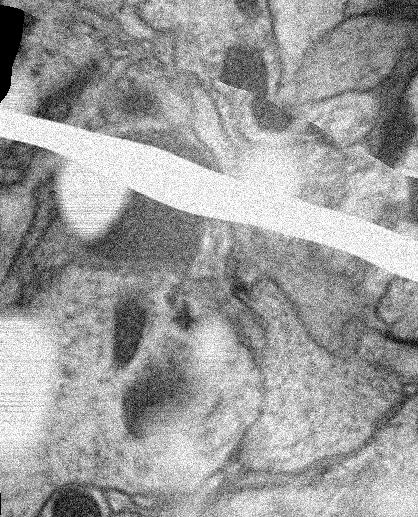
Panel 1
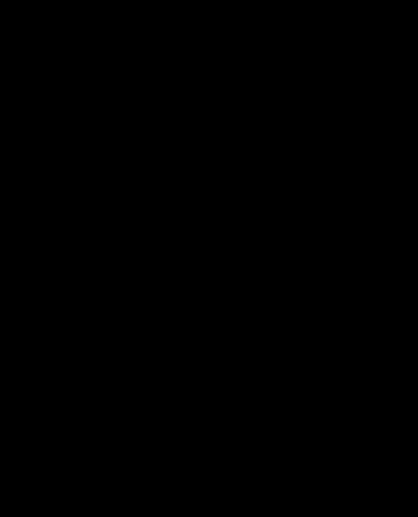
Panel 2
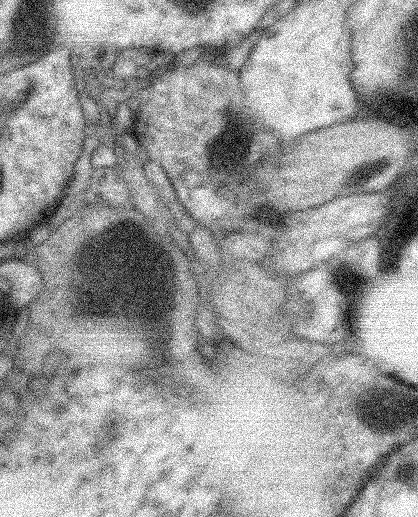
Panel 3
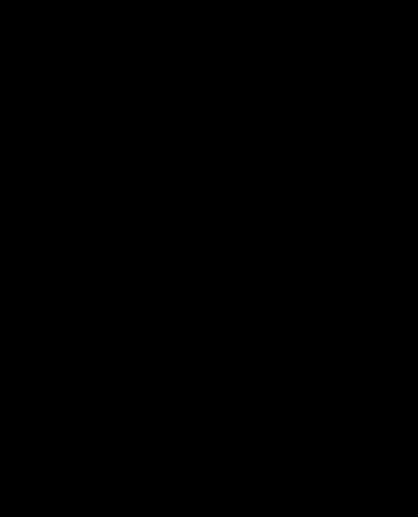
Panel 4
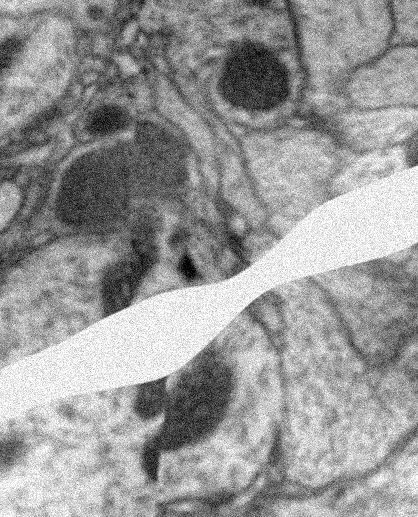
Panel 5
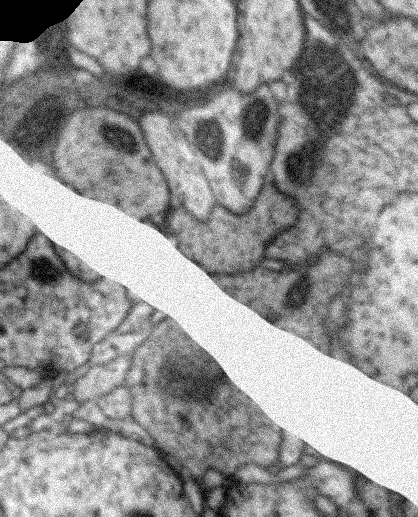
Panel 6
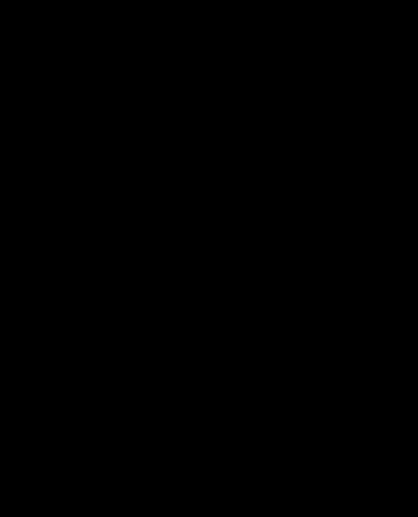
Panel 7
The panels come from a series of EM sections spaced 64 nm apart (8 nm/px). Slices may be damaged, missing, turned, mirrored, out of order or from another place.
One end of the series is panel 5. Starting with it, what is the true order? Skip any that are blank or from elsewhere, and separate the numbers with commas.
5, 1, 3, 6

